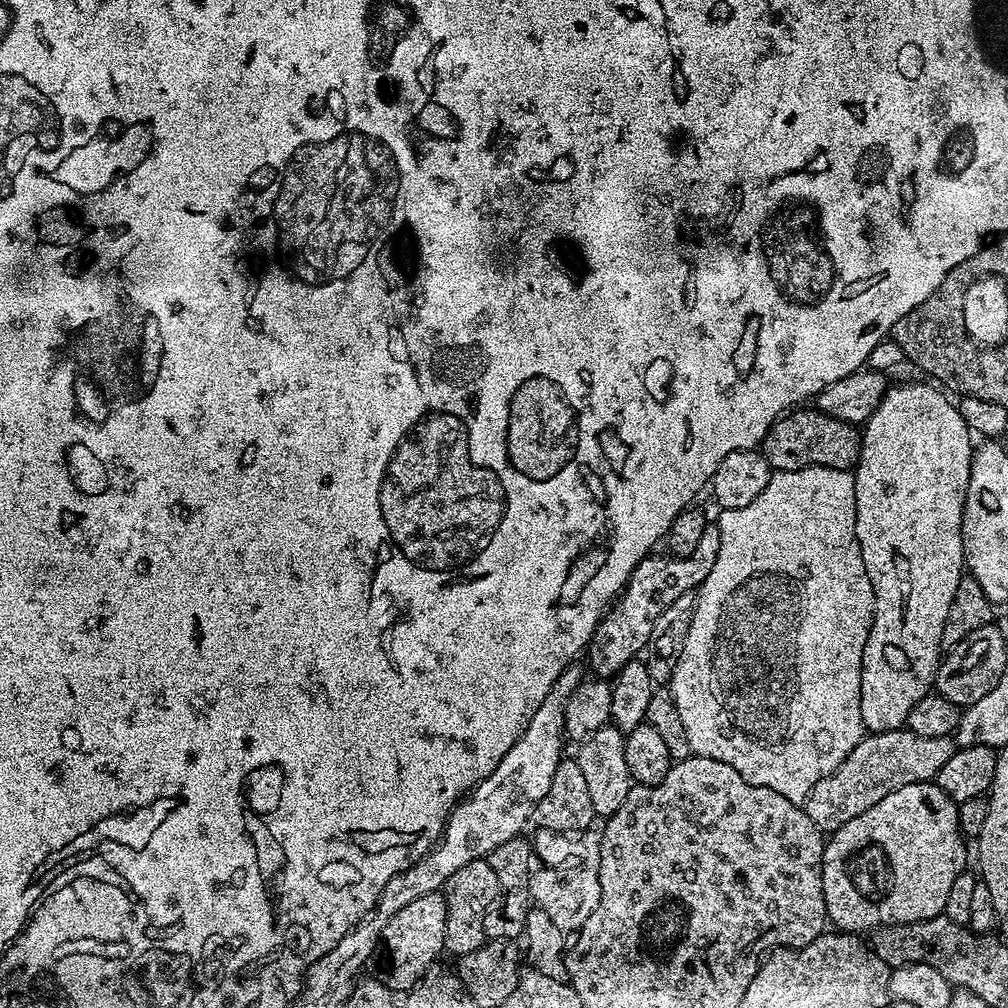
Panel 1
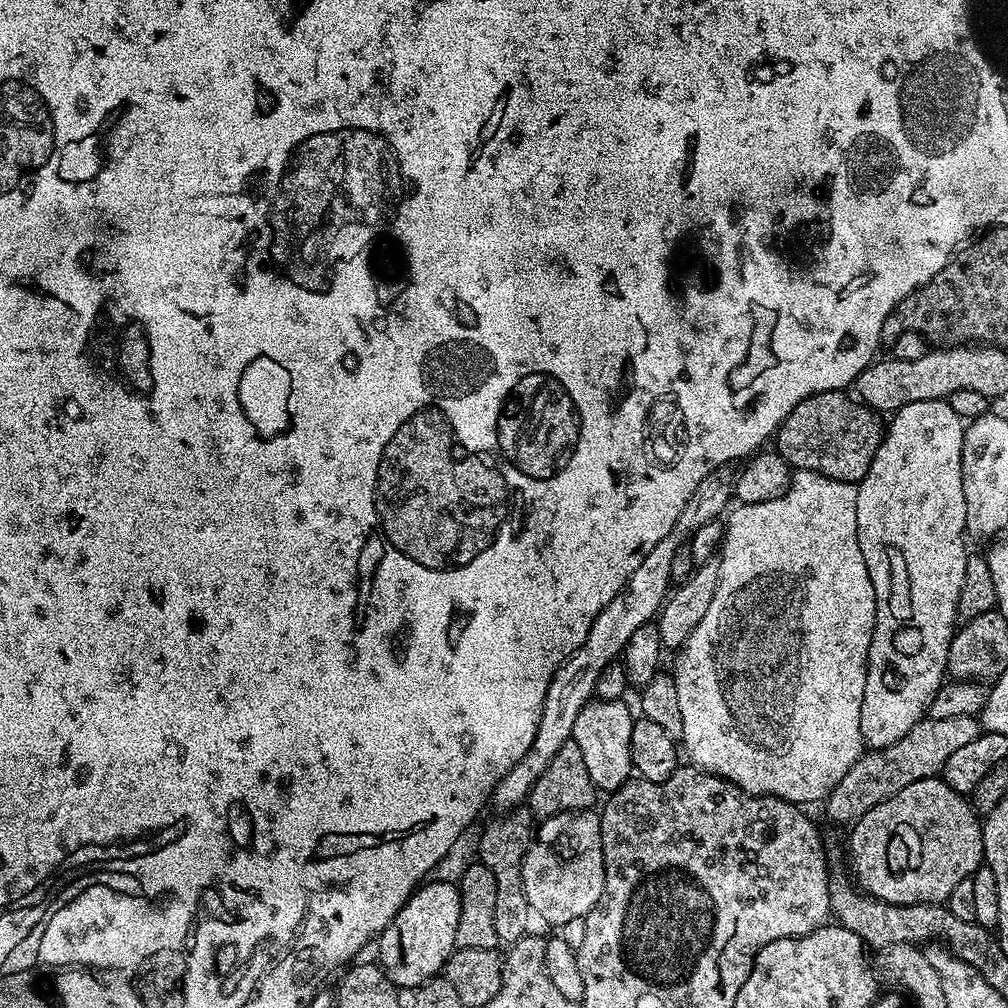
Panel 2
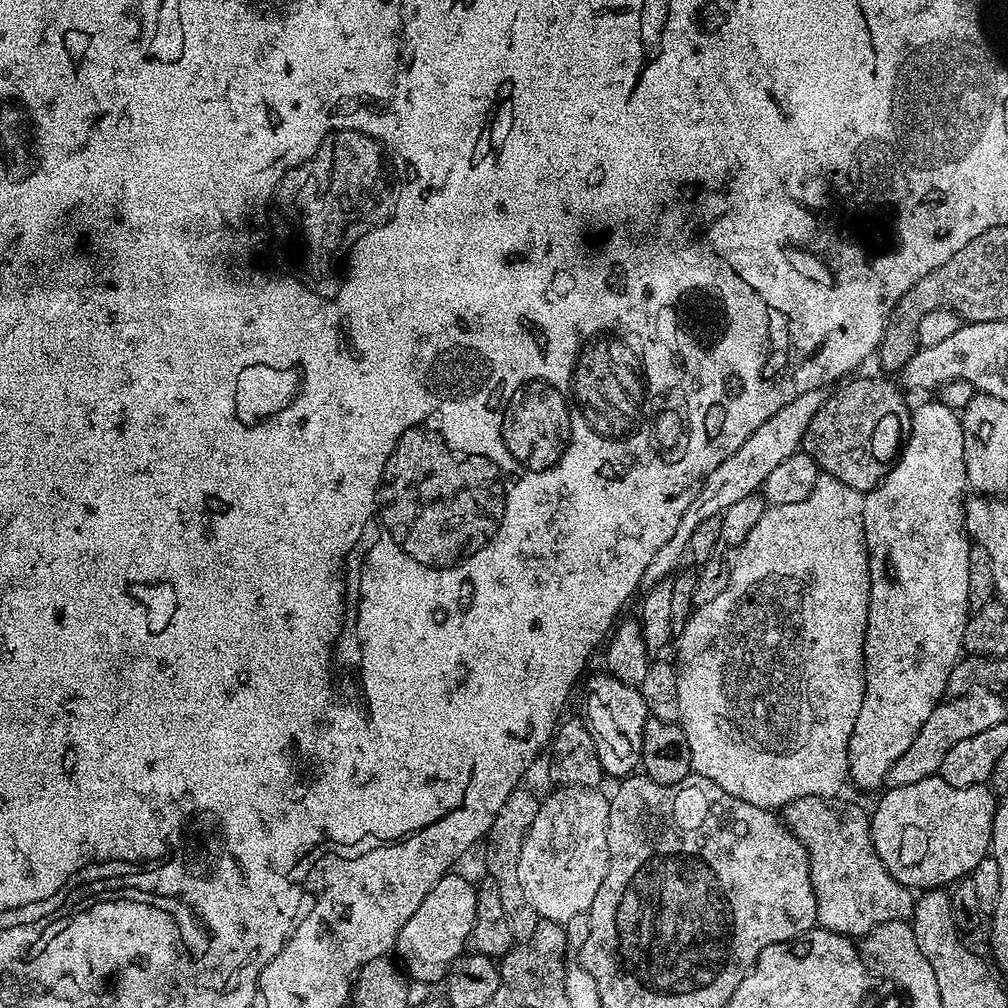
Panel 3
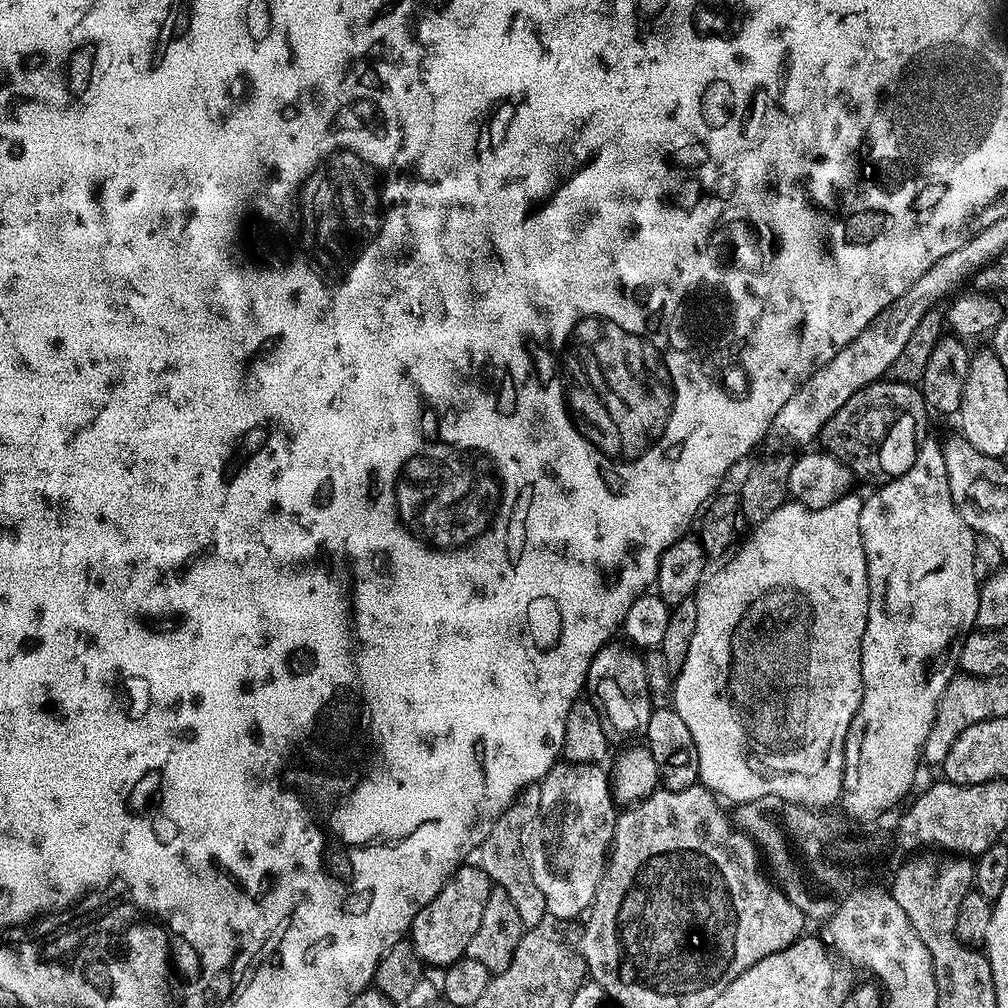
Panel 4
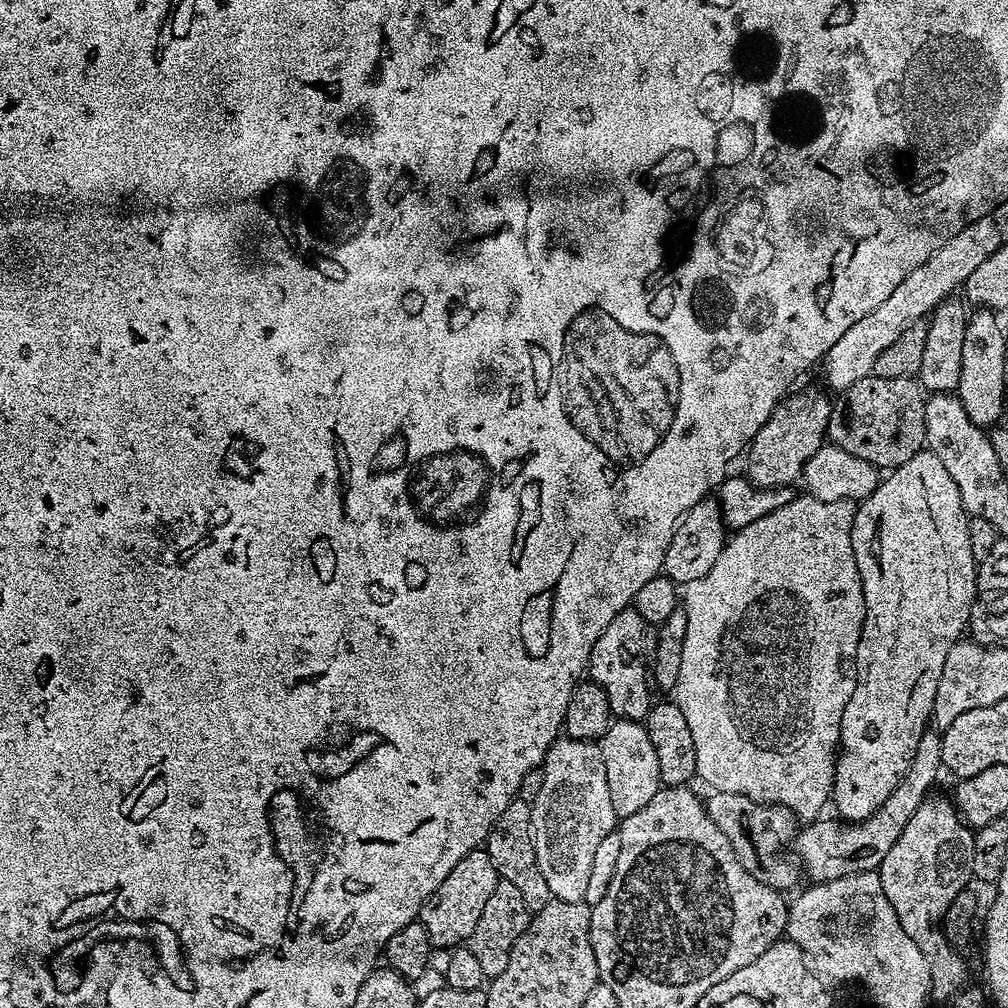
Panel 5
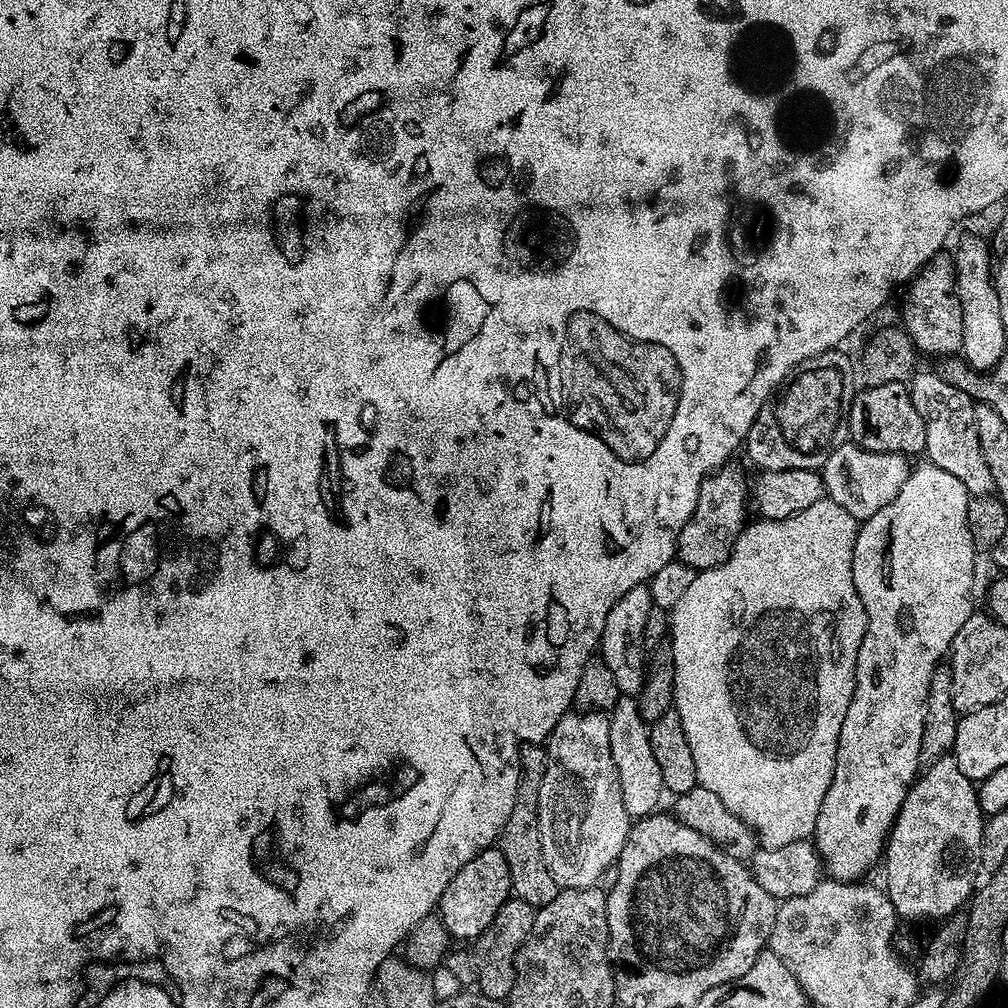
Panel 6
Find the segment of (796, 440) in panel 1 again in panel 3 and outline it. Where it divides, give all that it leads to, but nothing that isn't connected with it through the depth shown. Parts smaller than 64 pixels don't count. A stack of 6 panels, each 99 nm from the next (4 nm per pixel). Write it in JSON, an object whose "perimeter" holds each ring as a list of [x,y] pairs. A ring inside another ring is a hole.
{"perimeter":[[[872,376],[856,379],[841,383],[835,389],[837,392],[831,393],[810,419],[802,451],[816,463],[821,473],[867,494],[878,487],[897,459],[910,423],[910,404],[904,401],[905,393],[895,383],[875,380]]]}

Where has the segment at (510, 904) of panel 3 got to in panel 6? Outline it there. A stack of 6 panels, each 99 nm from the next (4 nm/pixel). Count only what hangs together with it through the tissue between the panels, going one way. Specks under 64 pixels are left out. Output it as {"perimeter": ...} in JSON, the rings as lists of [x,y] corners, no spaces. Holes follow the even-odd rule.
{"perimeter":[[[520,783],[518,794],[514,798],[514,810],[510,810],[510,818],[506,818],[506,826],[502,826],[498,834],[498,847],[500,853],[506,858],[506,866],[510,866],[510,882],[515,899],[539,910],[545,908],[550,902],[554,902],[554,898],[561,889],[554,882],[554,878],[550,878],[550,870],[546,870],[546,862],[542,858],[537,791],[535,783]]]}

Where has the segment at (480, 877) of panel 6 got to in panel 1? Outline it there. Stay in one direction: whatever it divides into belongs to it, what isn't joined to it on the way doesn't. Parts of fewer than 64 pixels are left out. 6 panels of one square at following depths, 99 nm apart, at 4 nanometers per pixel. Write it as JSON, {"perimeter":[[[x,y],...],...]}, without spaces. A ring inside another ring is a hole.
{"perimeter":[[[440,892],[434,894],[422,894],[422,898],[414,898],[410,906],[402,906],[390,922],[380,931],[380,942],[378,945],[378,961],[380,960],[380,972],[378,979],[386,987],[391,988],[393,993],[407,994],[428,975],[432,964],[444,952],[444,939],[446,938],[446,902]]]}

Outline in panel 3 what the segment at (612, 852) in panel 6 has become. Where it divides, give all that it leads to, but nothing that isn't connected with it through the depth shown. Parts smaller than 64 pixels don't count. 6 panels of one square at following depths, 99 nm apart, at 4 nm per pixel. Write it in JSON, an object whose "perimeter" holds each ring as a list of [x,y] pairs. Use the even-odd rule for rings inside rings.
{"perimeter":[[[557,787],[548,797],[543,797],[538,814],[534,814],[534,822],[522,842],[522,854],[518,858],[518,882],[522,882],[522,890],[526,890],[526,898],[530,906],[540,915],[541,920],[553,920],[556,924],[567,925],[575,916],[583,917],[594,902],[594,894],[598,894],[598,886],[602,886],[602,878],[606,878],[608,869],[608,801],[603,791],[595,788]]]}

